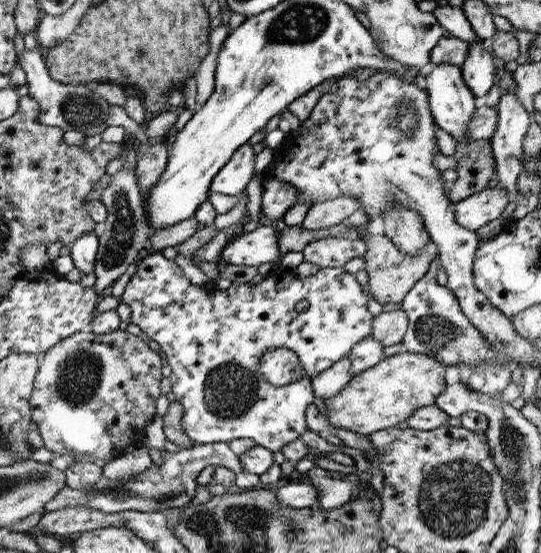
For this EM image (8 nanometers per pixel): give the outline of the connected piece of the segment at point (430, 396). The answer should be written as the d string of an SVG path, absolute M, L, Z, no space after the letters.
M416 352L384 357L374 367L353 377L334 397L324 399L326 417L334 427L365 436L394 428L400 421L407 421L418 408L436 403L446 390L446 369L445 363Z

